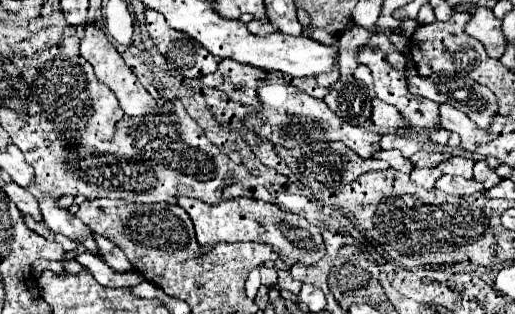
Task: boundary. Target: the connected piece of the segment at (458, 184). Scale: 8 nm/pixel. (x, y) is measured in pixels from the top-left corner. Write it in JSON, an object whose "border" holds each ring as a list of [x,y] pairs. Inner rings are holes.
{"border":[[[443,175],[434,187],[451,195],[469,196],[484,189],[480,182],[474,179],[466,180],[460,176]]]}

